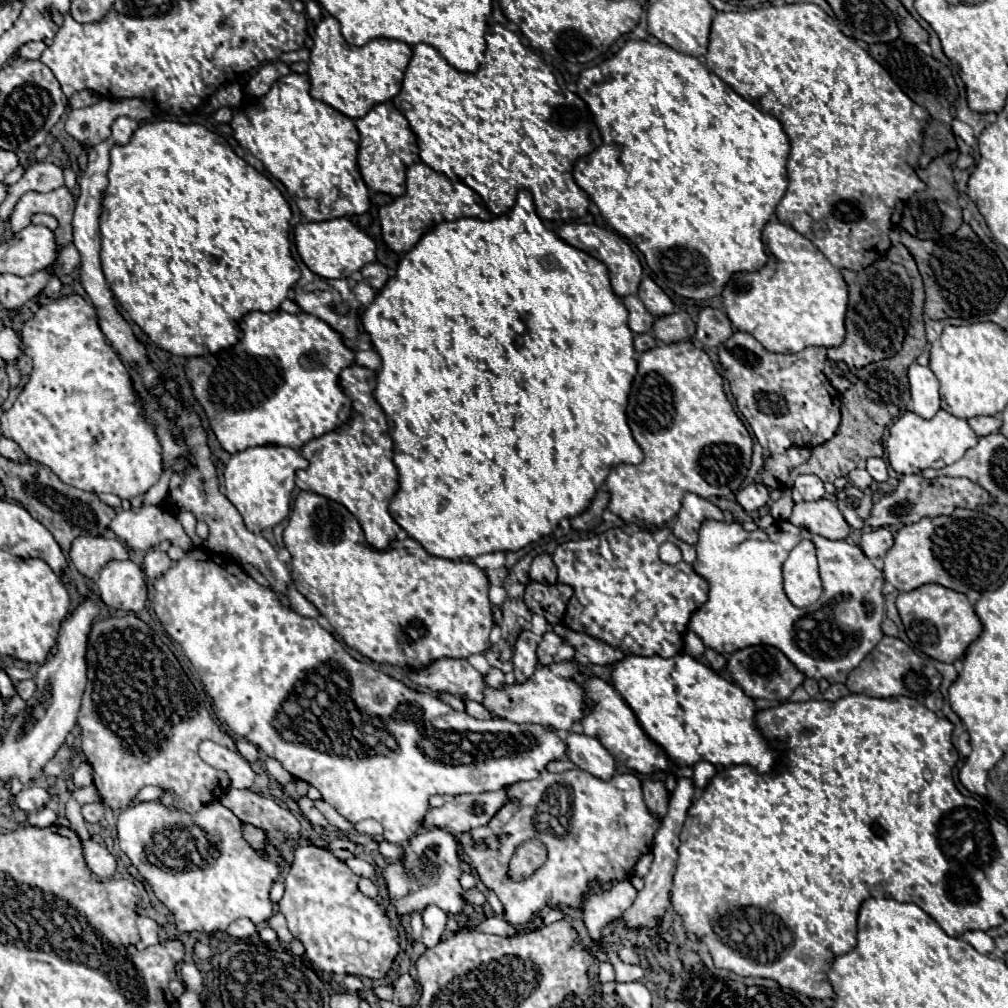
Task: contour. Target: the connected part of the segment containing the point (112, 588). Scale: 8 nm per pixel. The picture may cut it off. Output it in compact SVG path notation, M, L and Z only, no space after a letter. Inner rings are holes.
M110 561L98 577L100 599L114 609L138 613L146 607L148 585L134 561Z

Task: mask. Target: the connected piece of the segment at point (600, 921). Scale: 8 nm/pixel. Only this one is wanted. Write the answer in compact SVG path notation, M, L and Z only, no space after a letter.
M630 879L612 883L610 889L602 889L600 881L590 881L582 905L582 923L594 941L602 939L602 929L620 919L634 903L638 891Z

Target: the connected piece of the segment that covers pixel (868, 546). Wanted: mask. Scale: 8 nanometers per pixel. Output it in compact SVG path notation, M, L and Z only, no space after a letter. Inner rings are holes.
M878 527L878 529L864 529L862 539L860 539L860 549L864 551L866 557L884 557L894 545L894 537L888 529Z

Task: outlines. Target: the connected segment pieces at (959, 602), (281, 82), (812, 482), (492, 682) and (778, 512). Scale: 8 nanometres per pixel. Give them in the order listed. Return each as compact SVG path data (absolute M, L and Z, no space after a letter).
M936 583L900 593L896 599L896 607L912 645L942 663L954 663L956 659L960 659L966 647L982 633L982 623L978 621L978 615L974 613L968 597Z
M290 73L286 77L280 77L262 99L256 99L246 107L236 109L230 125L234 129L234 139L244 149L248 149L256 159L260 159L272 177L284 183L284 187L288 189L288 193L292 195L298 209L308 221L328 221L344 215L362 215L368 211L370 207L368 187L358 169L360 133L350 117L338 113L330 105L310 95L308 75Z
M800 475L792 487L792 501L816 501L824 497L824 483L814 475Z
M492 669L488 675L486 675L486 683L492 687L492 689L502 689L506 685L506 679L504 679L504 673L500 669Z
M784 489L782 499L778 499L778 501L772 503L770 515L774 517L774 521L788 521L790 513L792 513L792 507L794 507L794 503L790 501L790 489Z

